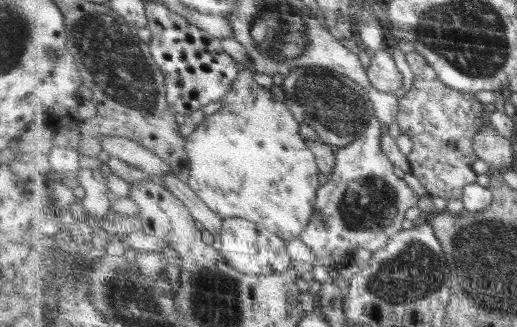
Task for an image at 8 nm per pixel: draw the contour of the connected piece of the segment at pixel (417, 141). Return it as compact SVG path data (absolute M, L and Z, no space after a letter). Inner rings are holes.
M416 52L409 56L410 67L416 74L417 82L414 87L400 98L400 112L397 123L402 128L402 133L409 135L414 142L413 150L408 154L410 158L410 171L427 188L431 196L437 195L445 198L464 198L466 188L470 184L477 183L477 172L475 172L475 162L480 156L476 152L475 139L479 132L490 125L487 111L483 110L481 103L475 92L463 92L456 88L451 88L438 73L429 61L423 60L423 56ZM450 142L456 142L456 149L451 149Z

